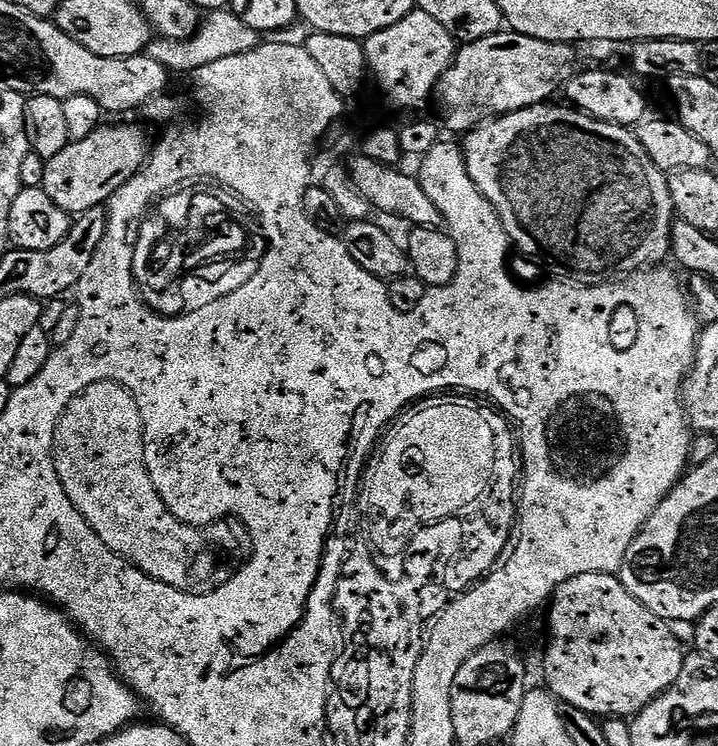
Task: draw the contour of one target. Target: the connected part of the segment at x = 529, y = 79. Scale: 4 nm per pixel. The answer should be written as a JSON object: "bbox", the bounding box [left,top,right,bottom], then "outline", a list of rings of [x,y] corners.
{"bbox":[434,30,577,134],"outline":[[[501,30],[486,38],[461,43],[456,49],[456,55],[452,57],[451,66],[440,75],[434,89],[434,96],[440,99],[440,108],[444,111],[443,123],[446,128],[448,123],[452,132],[467,134],[473,128],[479,128],[486,120],[551,101],[555,97],[552,95],[555,92],[557,95],[577,71],[576,50],[571,44],[546,42],[511,30]]]}

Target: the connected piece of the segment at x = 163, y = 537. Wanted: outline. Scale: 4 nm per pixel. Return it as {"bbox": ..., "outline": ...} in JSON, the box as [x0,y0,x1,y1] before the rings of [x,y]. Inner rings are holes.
{"bbox":[52,380,188,588],"outline":[[[99,380],[94,382],[94,386],[86,386],[86,390],[82,390],[82,394],[75,396],[70,406],[64,408],[56,427],[52,450],[56,458],[58,478],[66,490],[66,498],[70,498],[78,514],[86,518],[100,541],[111,552],[118,554],[135,568],[140,568],[150,578],[176,588],[176,536],[180,536],[180,544],[184,544],[184,532],[188,532],[188,524],[183,524],[168,509],[166,502],[162,502],[150,478],[144,457],[142,414],[130,390],[112,380]]]}

